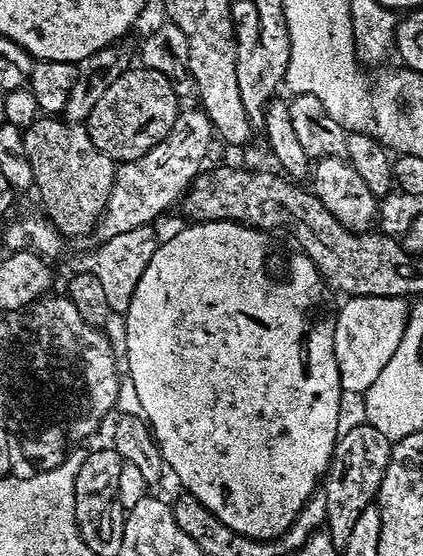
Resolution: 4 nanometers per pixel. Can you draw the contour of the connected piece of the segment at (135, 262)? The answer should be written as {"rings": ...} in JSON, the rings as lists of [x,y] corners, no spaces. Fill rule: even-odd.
{"rings":[[[153,224],[141,226],[132,229],[131,232],[120,233],[119,236],[103,240],[92,251],[74,254],[68,261],[68,273],[76,275],[88,271],[96,276],[103,286],[111,312],[124,315],[131,304],[132,293],[135,292],[141,274],[158,248],[160,237],[156,235],[155,229]]]}

